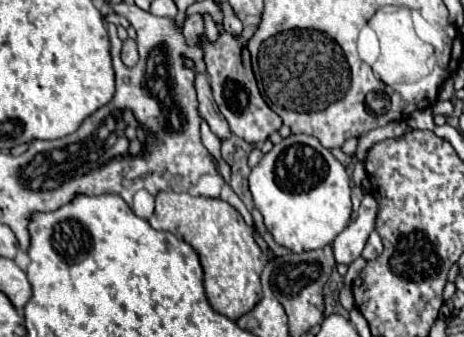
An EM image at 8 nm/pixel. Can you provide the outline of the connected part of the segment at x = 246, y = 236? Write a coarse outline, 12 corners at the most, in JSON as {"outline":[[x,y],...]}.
{"outline":[[165,190],[149,224],[195,248],[215,312],[261,300],[267,256],[221,198]]}

